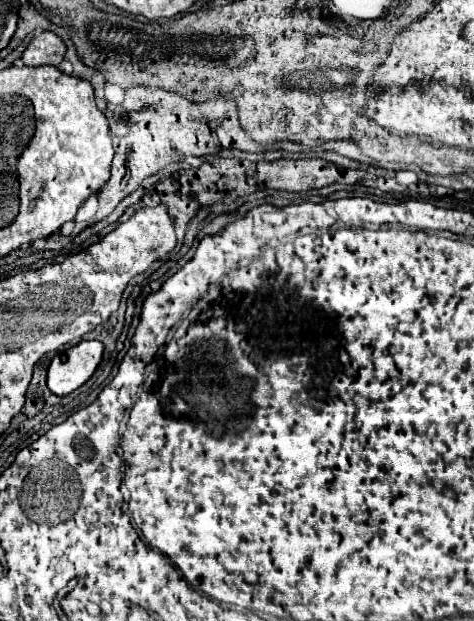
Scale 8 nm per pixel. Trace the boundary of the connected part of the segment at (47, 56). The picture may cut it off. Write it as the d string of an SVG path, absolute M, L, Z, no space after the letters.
M37 30L35 38L31 40L31 44L27 46L27 50L23 52L21 58L23 58L25 66L43 66L43 64L57 66L57 64L61 64L65 50L67 50L67 46L55 32Z

